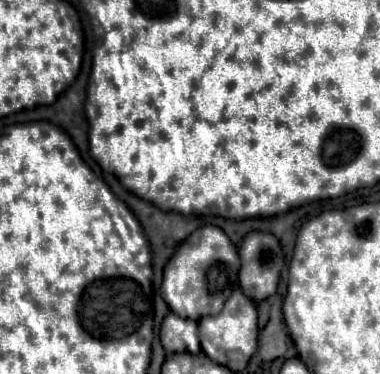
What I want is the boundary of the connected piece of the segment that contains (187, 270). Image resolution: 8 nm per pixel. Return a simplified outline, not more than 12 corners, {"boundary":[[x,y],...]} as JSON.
{"boundary":[[216,225],[166,263],[160,293],[198,321],[238,285],[238,253]]}

